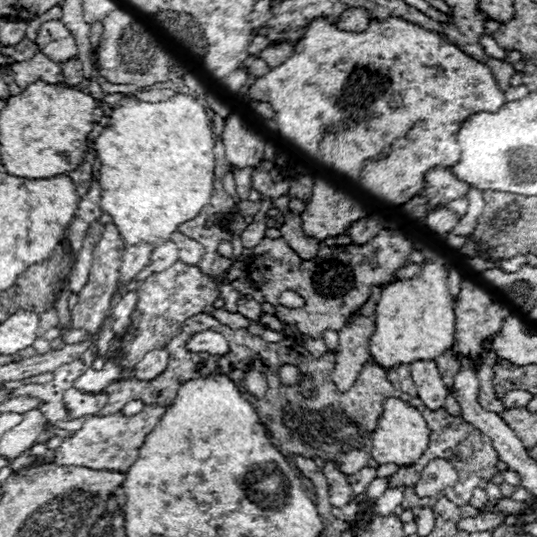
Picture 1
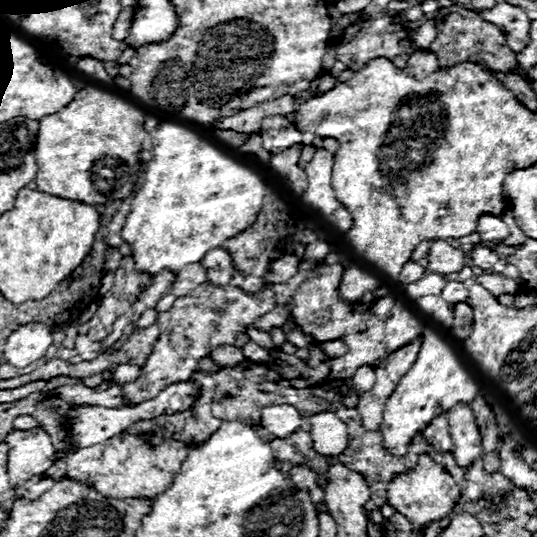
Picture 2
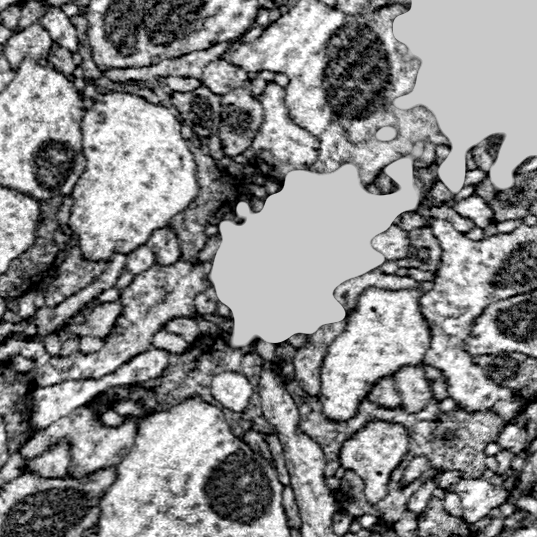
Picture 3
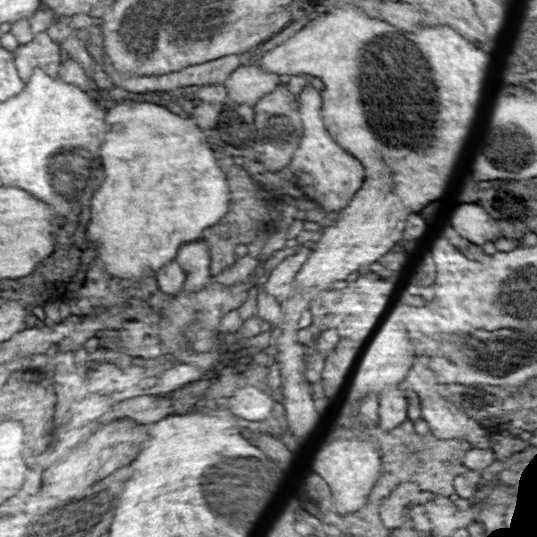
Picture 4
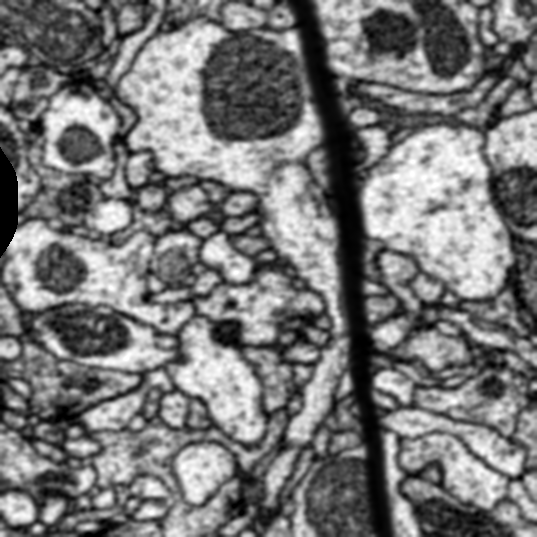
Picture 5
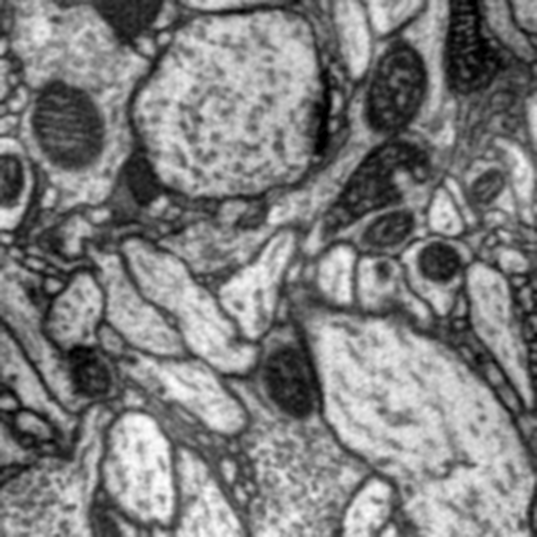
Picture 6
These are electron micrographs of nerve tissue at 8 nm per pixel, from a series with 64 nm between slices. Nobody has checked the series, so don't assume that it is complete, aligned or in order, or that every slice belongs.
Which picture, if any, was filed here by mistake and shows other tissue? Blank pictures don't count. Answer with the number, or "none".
6

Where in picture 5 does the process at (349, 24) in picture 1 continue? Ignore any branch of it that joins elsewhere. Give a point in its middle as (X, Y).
(237, 17)

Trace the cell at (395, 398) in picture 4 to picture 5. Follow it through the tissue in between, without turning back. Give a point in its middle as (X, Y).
(173, 406)

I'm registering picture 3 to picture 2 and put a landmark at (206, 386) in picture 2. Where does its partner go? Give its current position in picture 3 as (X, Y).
(165, 357)

